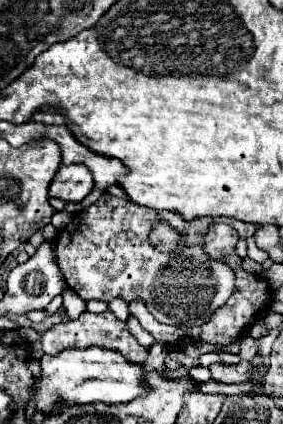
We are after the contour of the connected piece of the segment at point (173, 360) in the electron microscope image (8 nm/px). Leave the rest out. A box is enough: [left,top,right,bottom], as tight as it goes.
[165,350,200,370]

